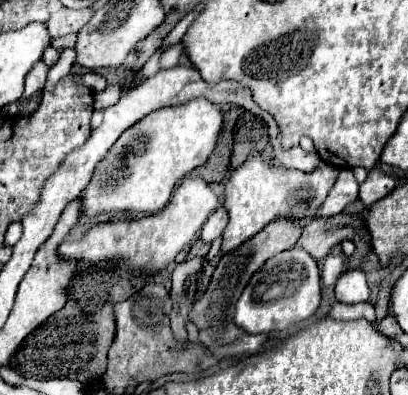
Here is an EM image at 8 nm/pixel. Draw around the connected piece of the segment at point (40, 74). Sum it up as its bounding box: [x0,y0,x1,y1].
[21,59,49,99]

